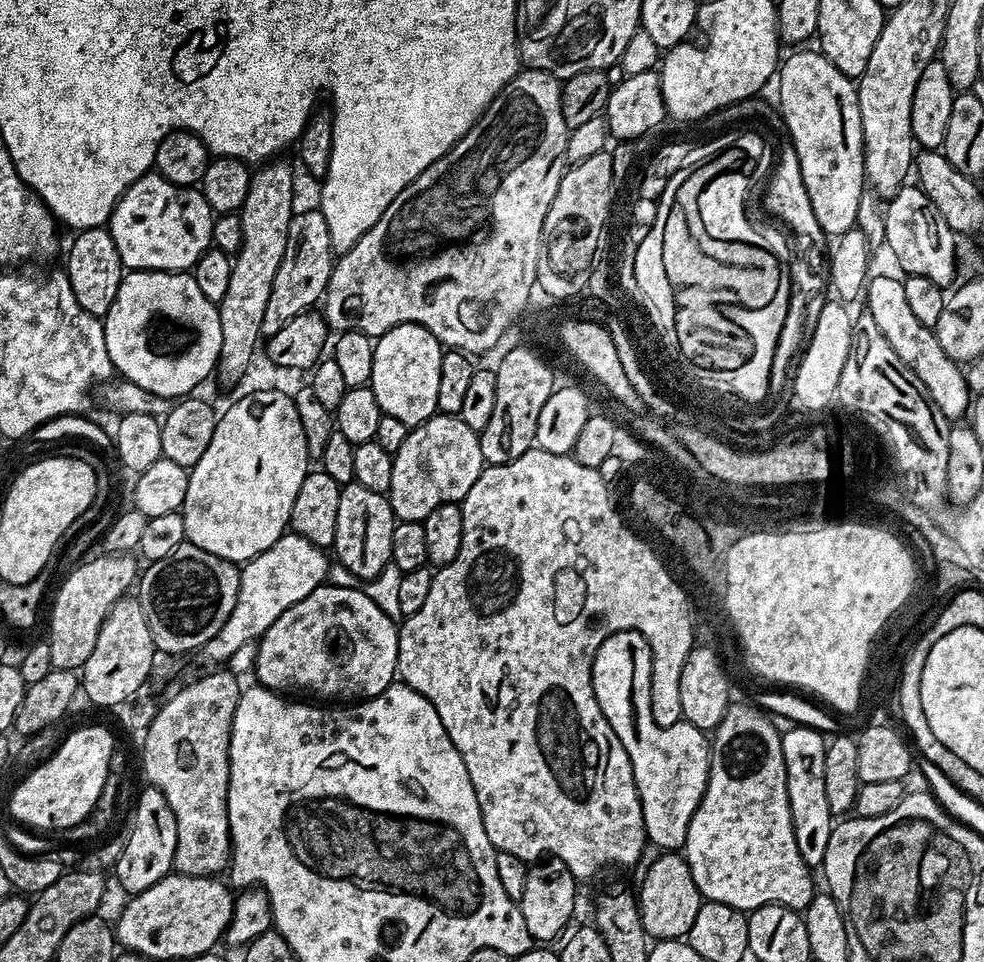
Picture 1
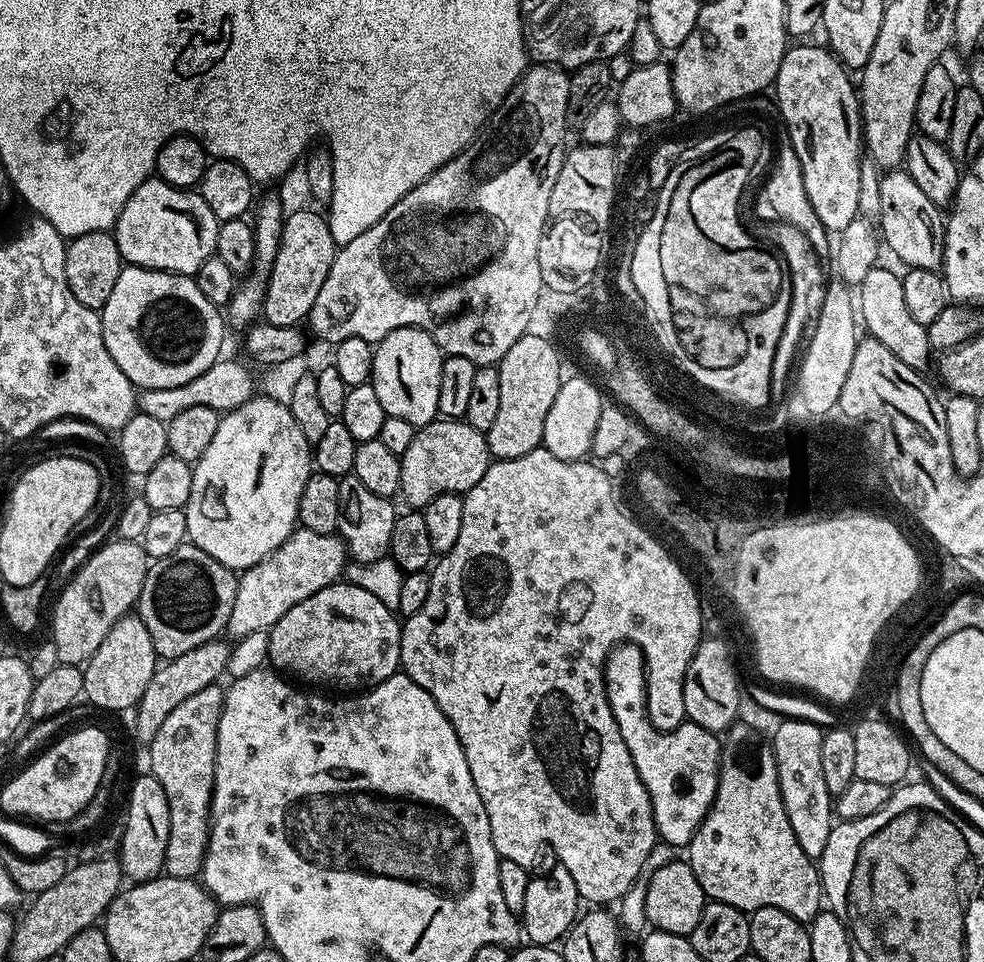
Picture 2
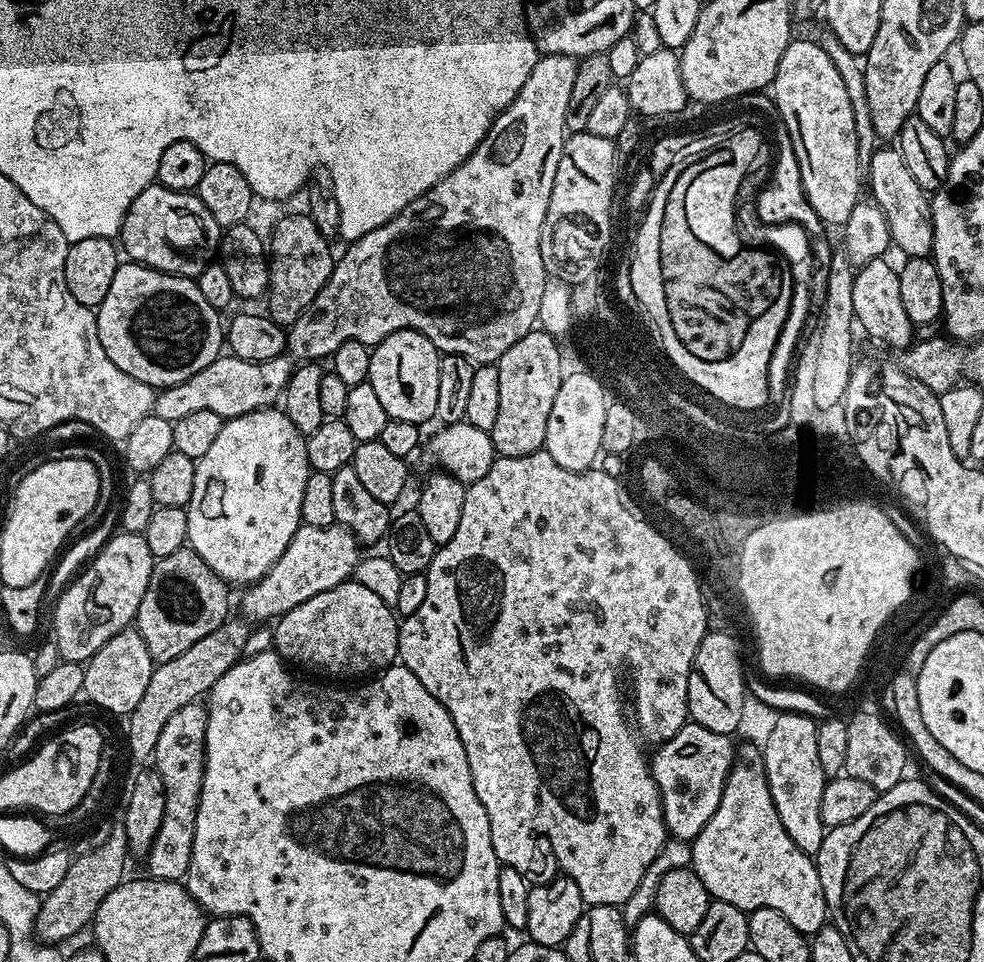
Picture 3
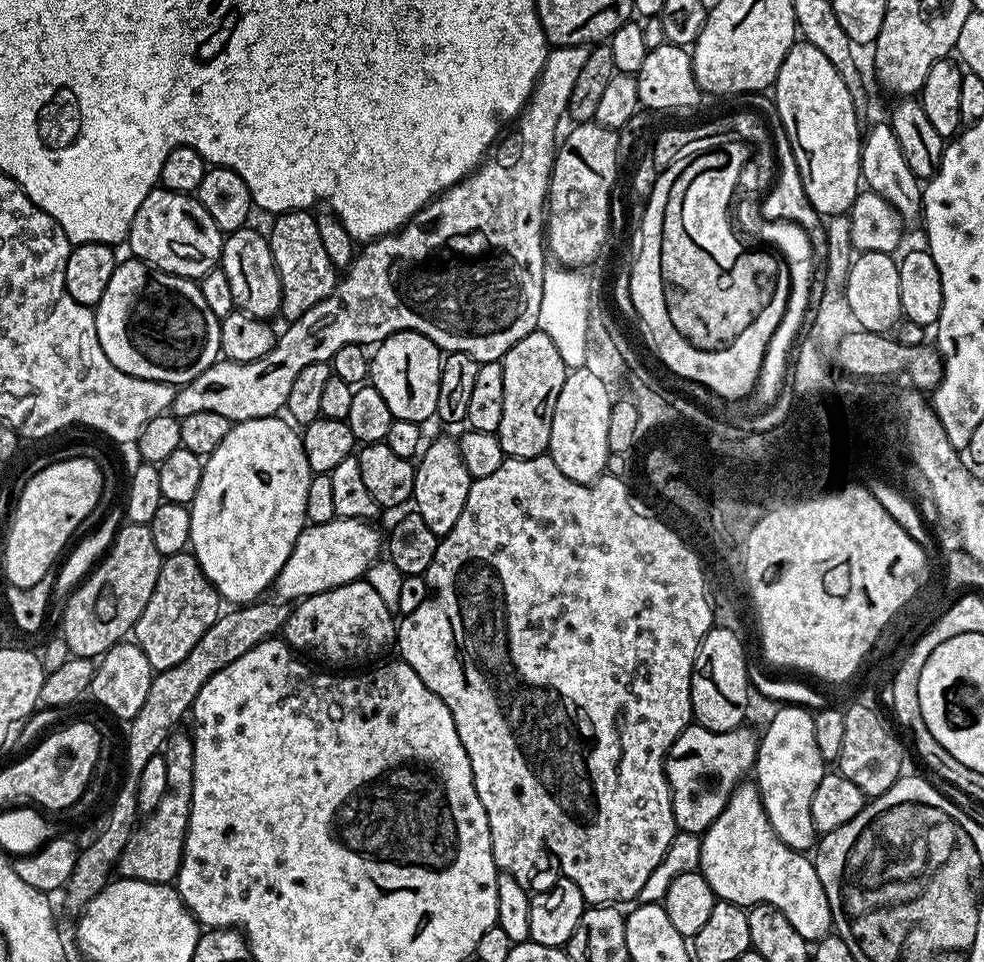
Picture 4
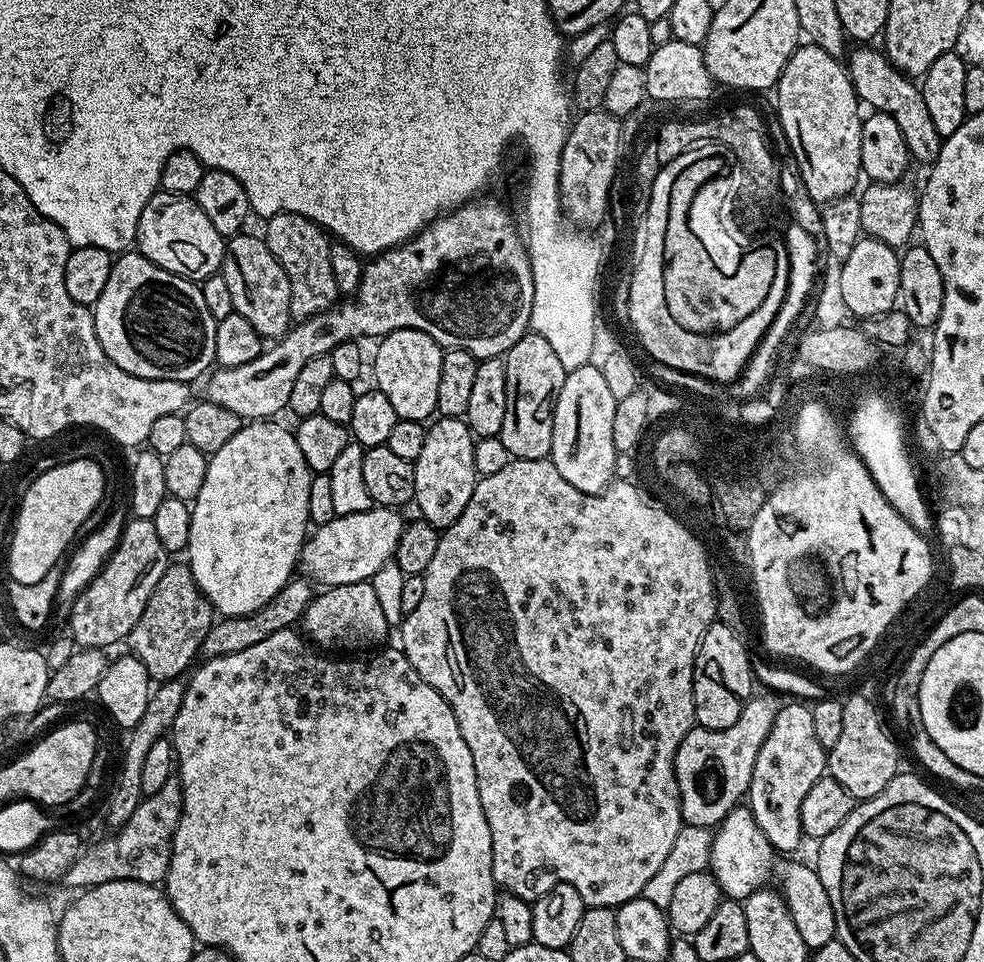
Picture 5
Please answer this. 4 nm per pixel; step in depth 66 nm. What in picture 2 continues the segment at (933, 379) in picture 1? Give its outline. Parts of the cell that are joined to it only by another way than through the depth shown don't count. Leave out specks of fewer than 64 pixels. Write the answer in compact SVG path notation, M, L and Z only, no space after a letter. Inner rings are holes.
M883 266L872 268L870 274L866 274L866 278L862 278L858 285L858 316L863 327L864 324L868 327L867 335L871 339L882 342L882 346L902 358L906 366L924 370L928 364L928 355L933 355L934 349L932 343L927 340L927 327L914 322L910 315L906 298L902 298L902 279L899 275L895 276L890 269Z

